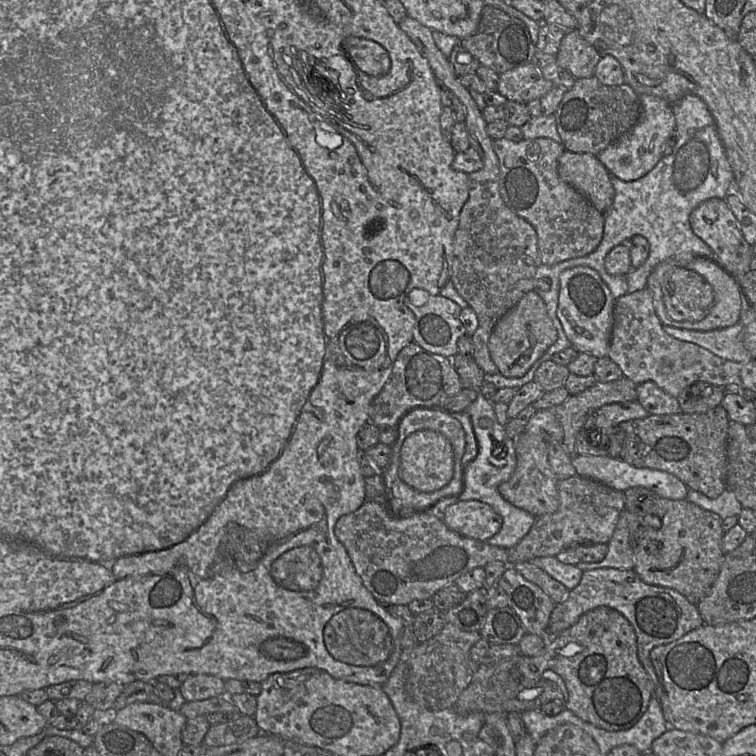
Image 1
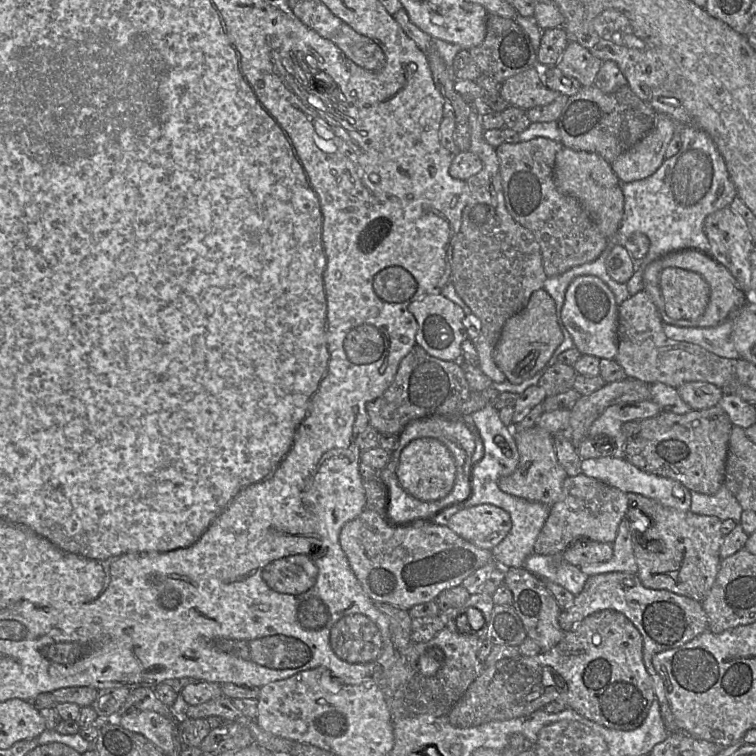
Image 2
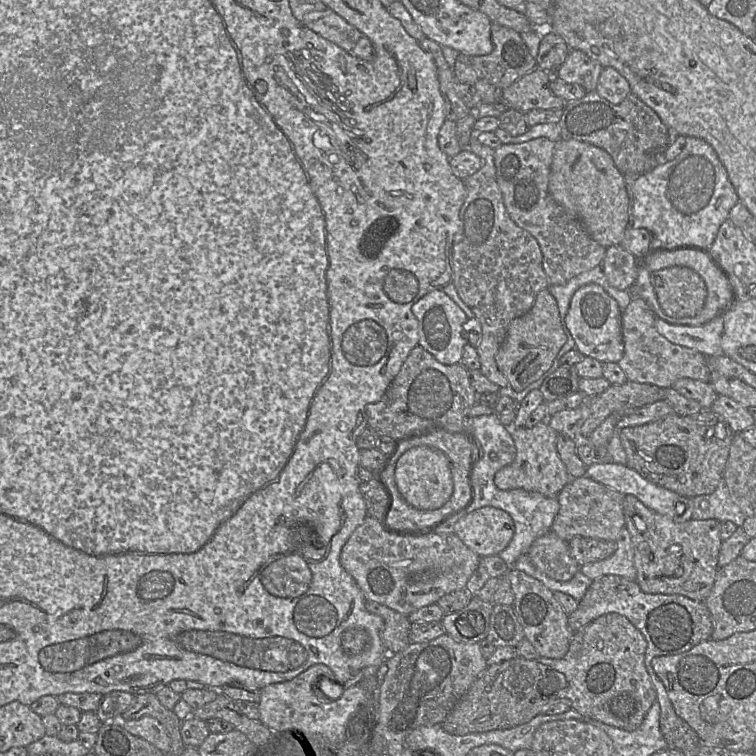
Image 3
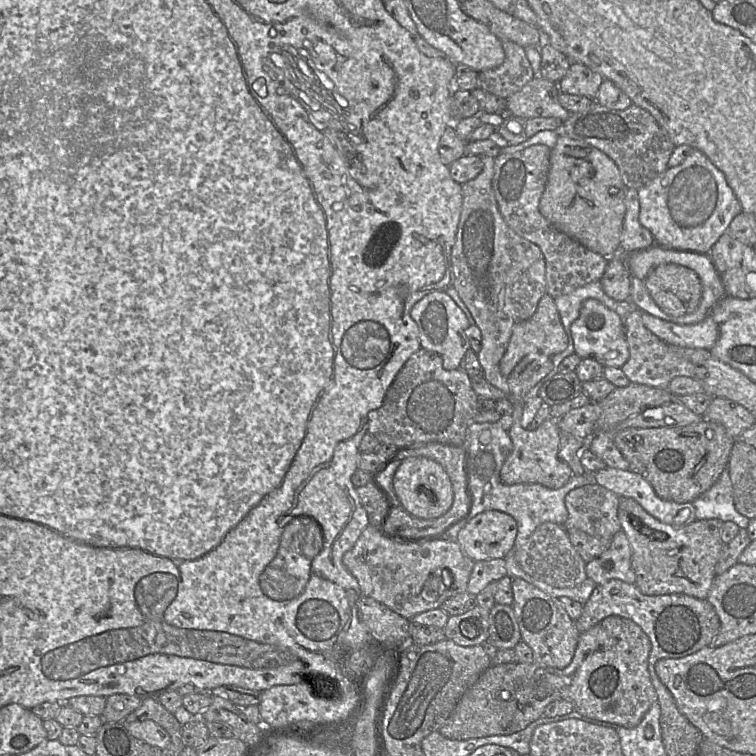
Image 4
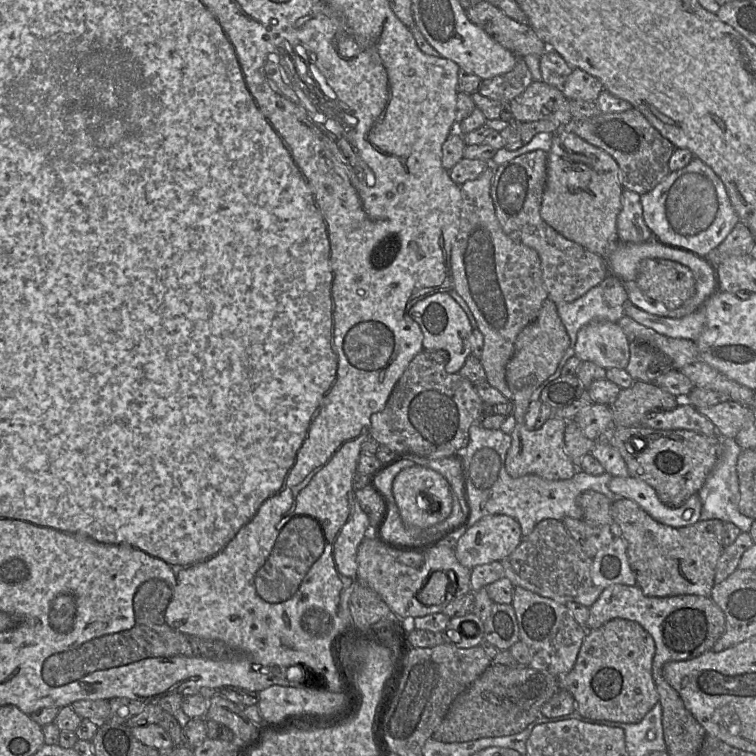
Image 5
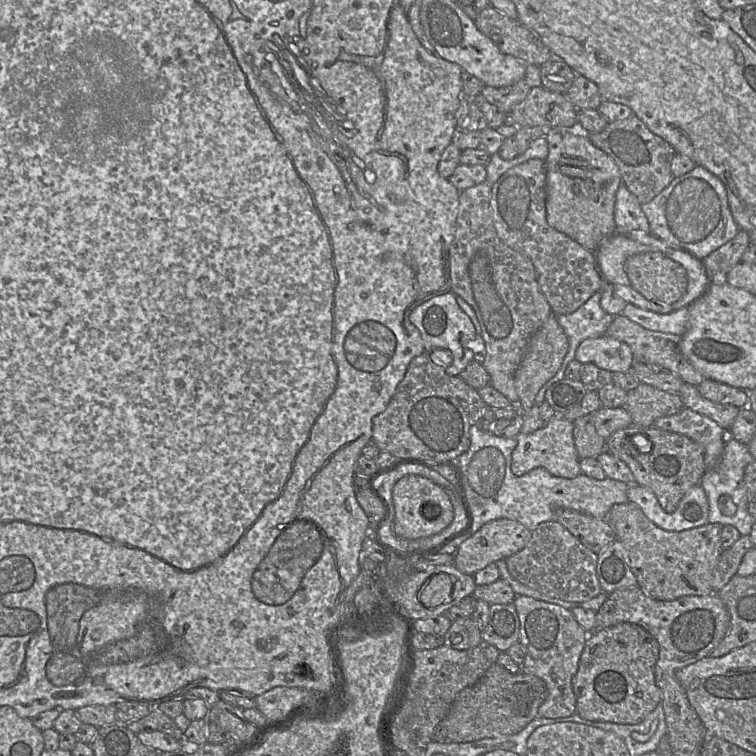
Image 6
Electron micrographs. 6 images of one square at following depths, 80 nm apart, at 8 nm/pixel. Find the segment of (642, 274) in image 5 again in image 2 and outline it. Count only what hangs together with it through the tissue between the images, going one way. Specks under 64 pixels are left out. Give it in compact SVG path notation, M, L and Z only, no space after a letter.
M677 267L664 269L660 274L660 290L670 318L688 323L681 326L699 324L698 320L708 310L710 287L696 272Z

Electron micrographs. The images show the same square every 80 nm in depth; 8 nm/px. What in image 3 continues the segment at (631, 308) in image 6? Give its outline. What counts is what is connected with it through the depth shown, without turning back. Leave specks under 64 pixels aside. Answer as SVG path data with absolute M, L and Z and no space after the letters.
M722 315L697 326L671 324L656 317L655 326L661 335L674 344L696 349L706 356L724 355L721 347L724 333Z

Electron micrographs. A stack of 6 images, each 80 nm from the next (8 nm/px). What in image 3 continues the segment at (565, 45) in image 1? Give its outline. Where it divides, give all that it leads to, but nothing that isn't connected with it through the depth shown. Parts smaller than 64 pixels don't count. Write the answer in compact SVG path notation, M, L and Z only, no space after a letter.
M571 49L563 64L552 73L567 83L578 84L585 90L596 90L604 67L581 50Z

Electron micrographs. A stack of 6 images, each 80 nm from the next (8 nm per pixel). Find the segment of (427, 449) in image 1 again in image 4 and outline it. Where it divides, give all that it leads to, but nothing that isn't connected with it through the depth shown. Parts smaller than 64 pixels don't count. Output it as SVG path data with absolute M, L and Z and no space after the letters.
M422 456L407 457L401 462L393 477L393 489L402 507L423 519L444 515L454 500L452 483L445 469L435 460Z

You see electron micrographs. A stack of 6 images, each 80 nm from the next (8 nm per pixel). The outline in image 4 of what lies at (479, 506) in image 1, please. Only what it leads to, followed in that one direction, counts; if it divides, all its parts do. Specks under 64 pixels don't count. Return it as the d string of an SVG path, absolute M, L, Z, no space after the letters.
M498 510L481 512L467 521L456 541L476 561L505 558L512 553L518 533L516 520Z

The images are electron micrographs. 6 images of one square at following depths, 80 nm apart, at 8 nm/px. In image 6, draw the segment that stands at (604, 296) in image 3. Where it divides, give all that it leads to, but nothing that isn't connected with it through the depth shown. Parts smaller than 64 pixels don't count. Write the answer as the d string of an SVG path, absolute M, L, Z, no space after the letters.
M607 335L583 340L576 350L575 360L610 372L631 371L634 363L630 347Z

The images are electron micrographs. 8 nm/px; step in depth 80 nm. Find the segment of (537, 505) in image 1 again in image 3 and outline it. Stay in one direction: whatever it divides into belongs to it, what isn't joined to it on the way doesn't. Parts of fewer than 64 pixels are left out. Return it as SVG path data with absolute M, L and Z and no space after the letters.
M541 421L532 428L512 426L510 428L516 445L514 461L500 469L494 478L501 490L524 489L546 497L557 497L564 486L572 479L557 451L558 433L547 423Z

